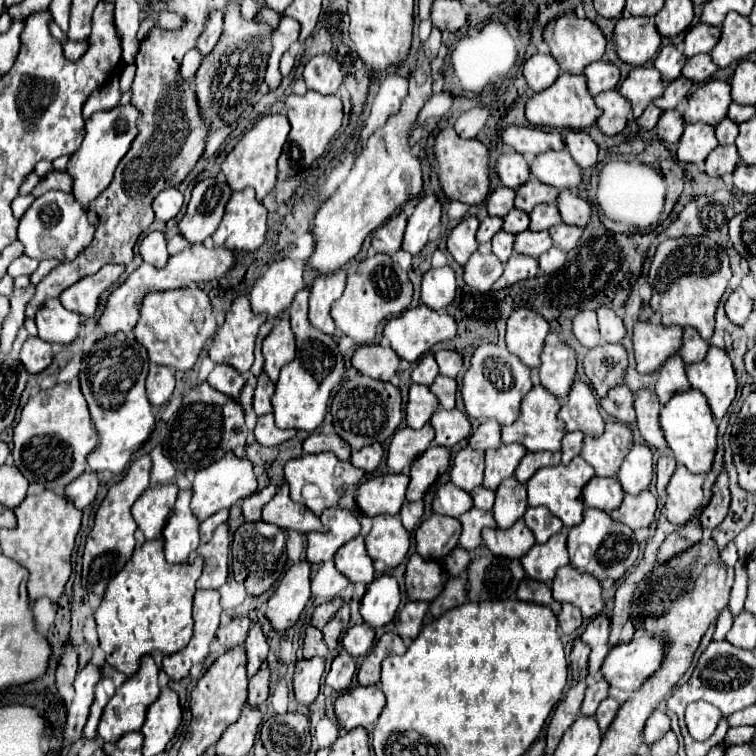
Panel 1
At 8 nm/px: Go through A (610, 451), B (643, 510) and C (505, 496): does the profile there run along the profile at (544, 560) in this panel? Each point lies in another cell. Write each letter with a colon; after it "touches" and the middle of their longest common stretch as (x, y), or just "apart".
A: apart
B: apart
C: apart

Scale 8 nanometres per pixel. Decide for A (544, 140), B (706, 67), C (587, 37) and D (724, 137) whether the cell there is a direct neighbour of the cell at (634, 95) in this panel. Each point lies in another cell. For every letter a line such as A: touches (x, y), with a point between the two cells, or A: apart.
A: apart
B: apart
C: apart
D: apart

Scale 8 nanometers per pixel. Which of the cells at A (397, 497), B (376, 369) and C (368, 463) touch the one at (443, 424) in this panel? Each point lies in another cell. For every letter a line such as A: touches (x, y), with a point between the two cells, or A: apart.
A: apart
B: apart
C: apart

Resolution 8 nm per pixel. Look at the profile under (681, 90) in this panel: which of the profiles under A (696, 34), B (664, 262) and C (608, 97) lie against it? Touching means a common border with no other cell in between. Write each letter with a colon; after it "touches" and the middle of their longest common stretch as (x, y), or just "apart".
A: apart
B: apart
C: apart

